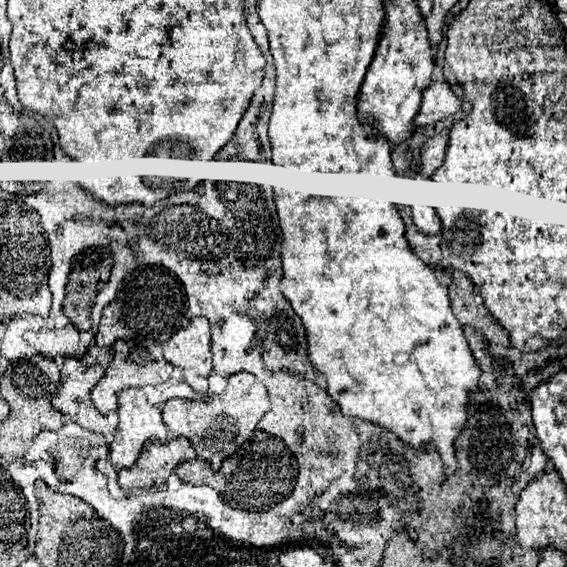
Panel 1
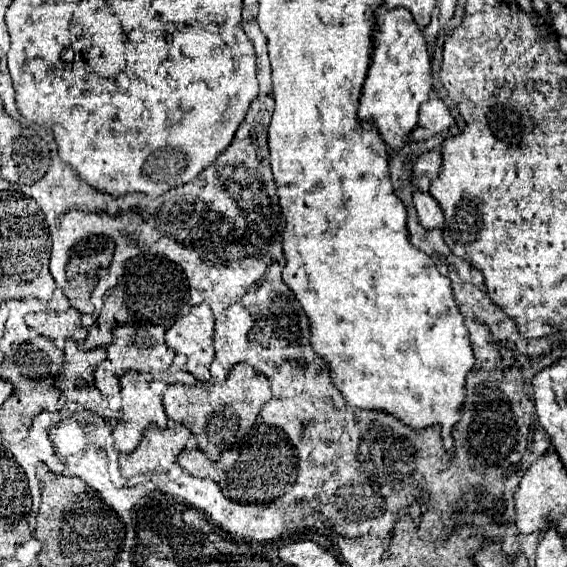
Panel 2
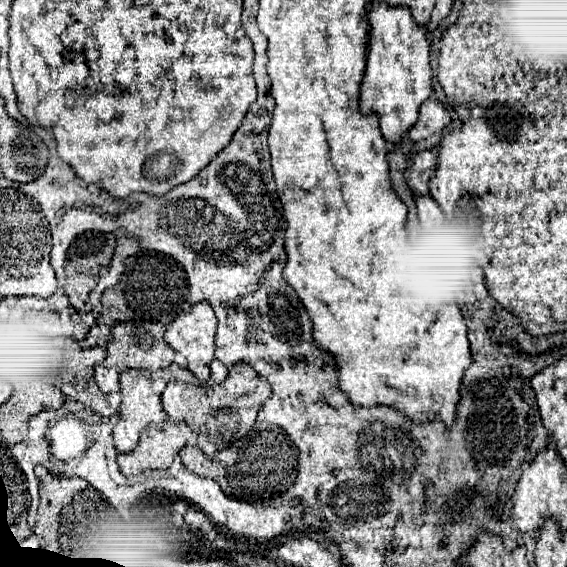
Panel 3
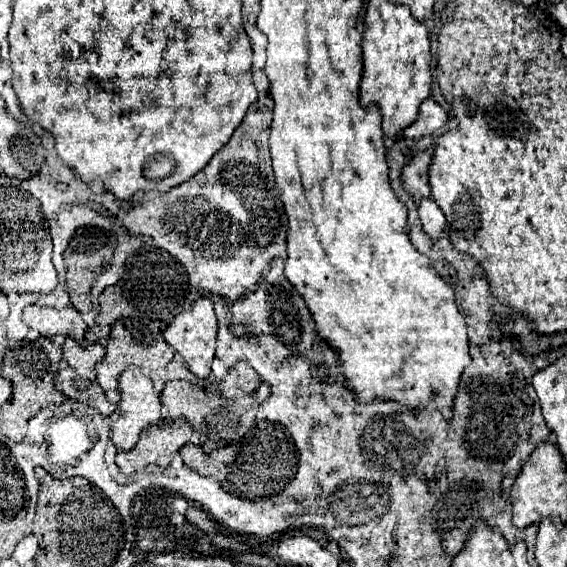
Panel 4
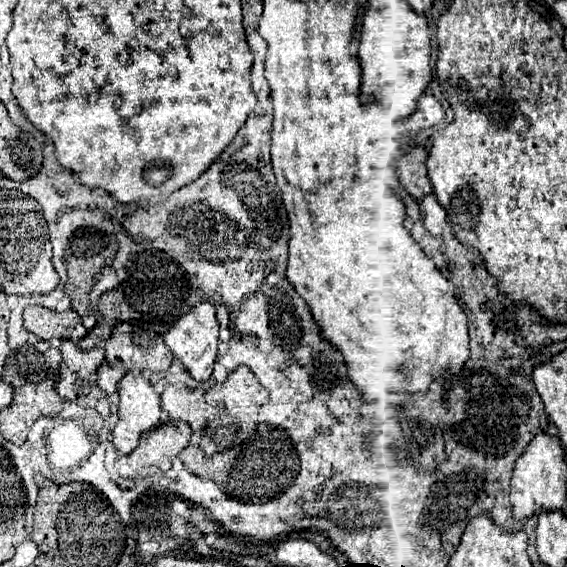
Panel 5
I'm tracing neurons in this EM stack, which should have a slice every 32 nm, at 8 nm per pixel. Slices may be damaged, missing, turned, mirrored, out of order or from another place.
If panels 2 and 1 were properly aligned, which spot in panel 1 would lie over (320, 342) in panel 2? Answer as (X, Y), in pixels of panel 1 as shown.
(319, 352)

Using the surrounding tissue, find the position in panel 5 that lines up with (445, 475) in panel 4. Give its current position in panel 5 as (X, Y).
(445, 470)

